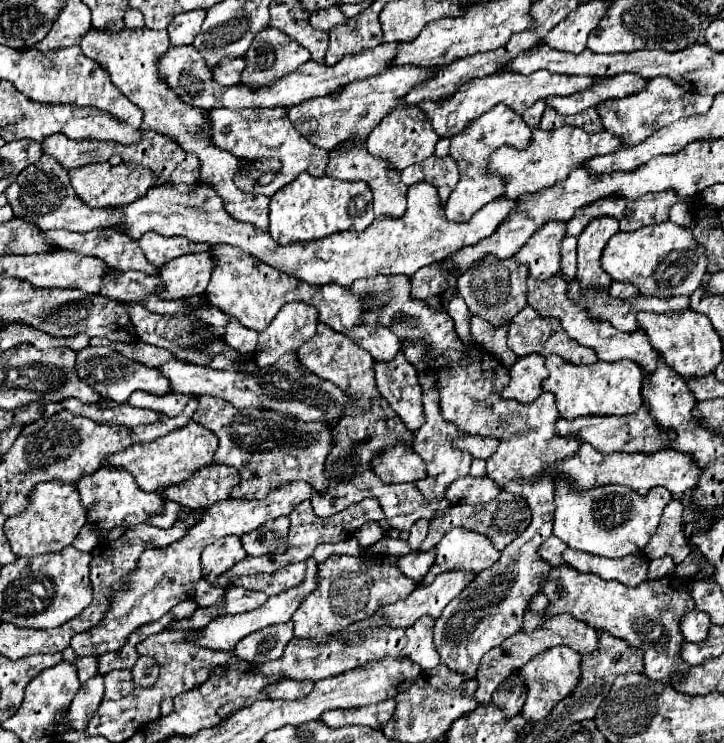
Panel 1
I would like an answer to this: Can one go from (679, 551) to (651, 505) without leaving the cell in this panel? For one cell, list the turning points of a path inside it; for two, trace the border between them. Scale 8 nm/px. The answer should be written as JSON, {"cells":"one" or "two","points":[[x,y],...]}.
{"cells":"two","points":[[643,553],[646,544],[648,544],[650,538],[658,529],[658,524],[666,504],[669,504],[674,499]]}

